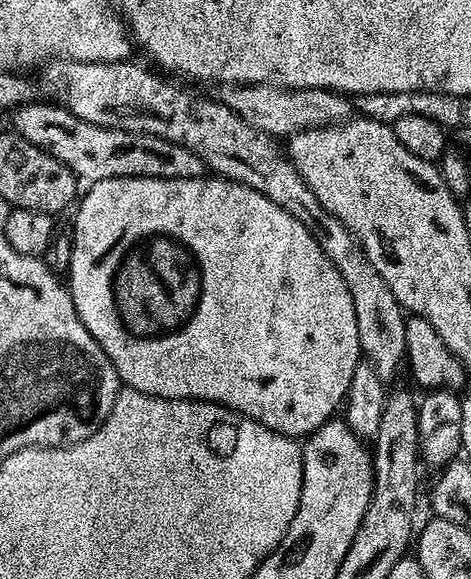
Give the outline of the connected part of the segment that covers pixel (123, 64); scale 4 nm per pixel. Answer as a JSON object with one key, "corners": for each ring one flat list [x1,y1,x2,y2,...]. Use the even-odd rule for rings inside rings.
{"corners":[[53,59,43,66,44,81,61,97,63,108,69,109,74,116,86,123,94,123,111,129,125,129,131,133,145,133,146,135,158,135,162,139,170,139,170,143,178,143,190,151,194,151,205,163,205,166,213,174,226,177,230,181,237,181,243,185,249,185,254,191,266,195,282,211,294,215,302,227,306,227,318,239,318,247,326,251,330,263,338,267,338,275,342,275,342,283,350,291,350,299,354,299,354,319,358,319,358,339,360,340,360,352,363,360,374,367,374,371,384,382,391,382,406,361,404,348,406,347,406,313,401,309,398,299,394,299,394,291,386,287,386,279,374,271,374,263,366,255,366,251,360,246,354,234,348,230,322,203,318,203,318,195,310,191,306,179,298,175,294,163,288,158,287,152,282,151,282,145,277,138,269,133,258,131,250,127,230,107,226,107,218,99,212,101,208,97,191,97,184,93,180,85,175,85,167,76,159,72,151,73,140,65,135,65,135,60,127,61,69,61,67,59]]}

